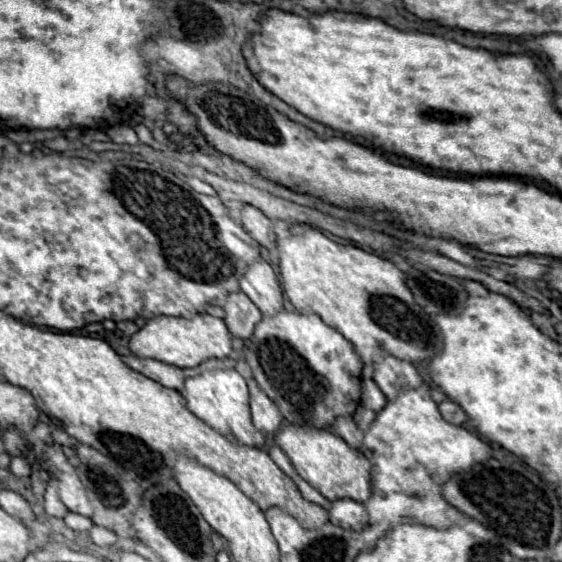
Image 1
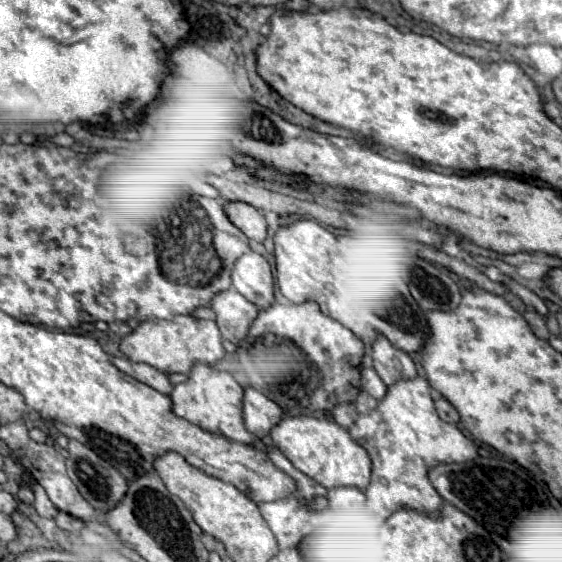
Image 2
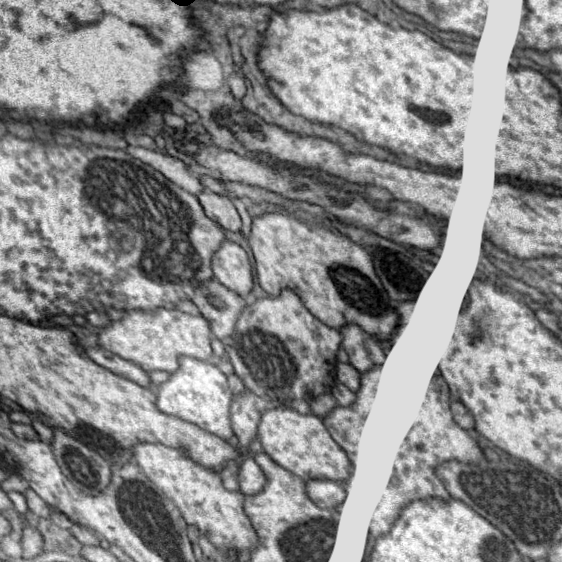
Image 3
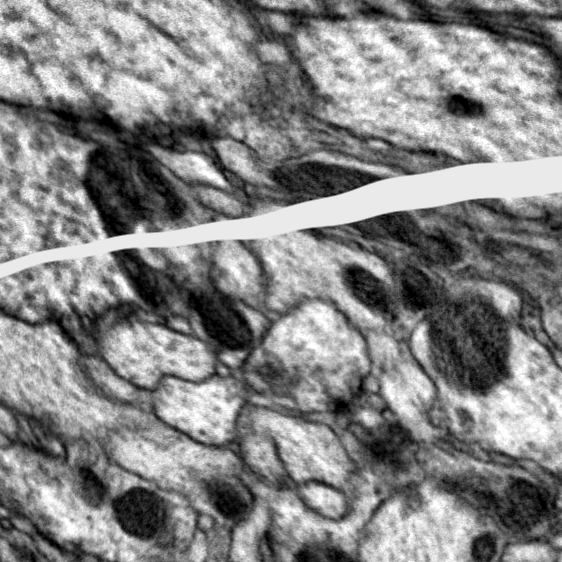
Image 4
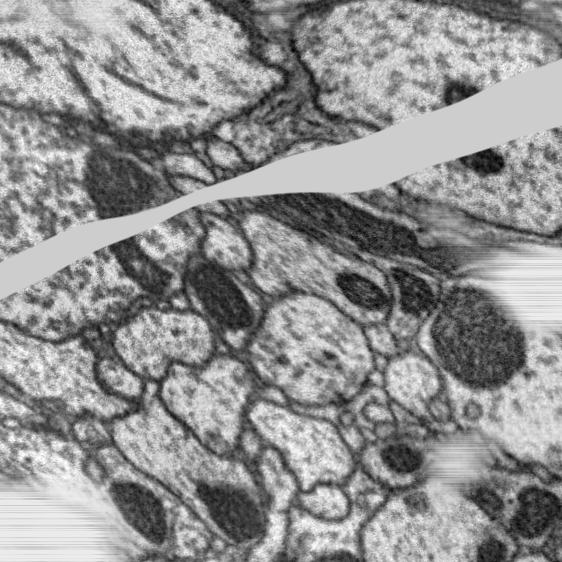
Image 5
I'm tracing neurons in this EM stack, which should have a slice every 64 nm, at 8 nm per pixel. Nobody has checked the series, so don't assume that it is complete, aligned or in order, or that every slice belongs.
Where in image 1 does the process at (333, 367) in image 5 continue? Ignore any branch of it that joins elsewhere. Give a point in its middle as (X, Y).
(308, 373)

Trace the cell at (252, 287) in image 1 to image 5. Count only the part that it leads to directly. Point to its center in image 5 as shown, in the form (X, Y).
(225, 246)

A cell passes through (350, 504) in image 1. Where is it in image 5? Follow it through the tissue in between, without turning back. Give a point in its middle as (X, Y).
(329, 502)

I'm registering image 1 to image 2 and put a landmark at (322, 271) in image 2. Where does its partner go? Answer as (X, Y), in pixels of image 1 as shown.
(323, 279)

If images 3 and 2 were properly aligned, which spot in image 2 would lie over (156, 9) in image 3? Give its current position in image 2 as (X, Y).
(167, 12)

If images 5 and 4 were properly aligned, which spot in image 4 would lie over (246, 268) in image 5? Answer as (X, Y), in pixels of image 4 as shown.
(252, 288)

